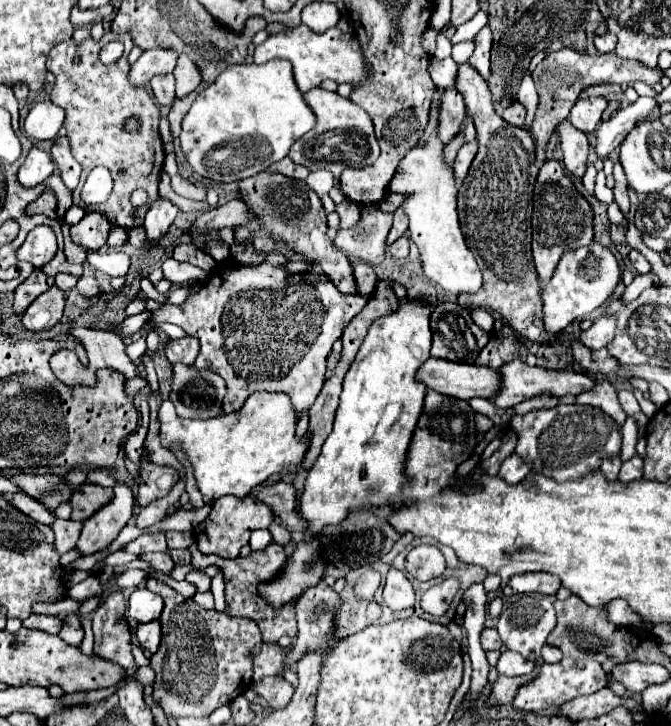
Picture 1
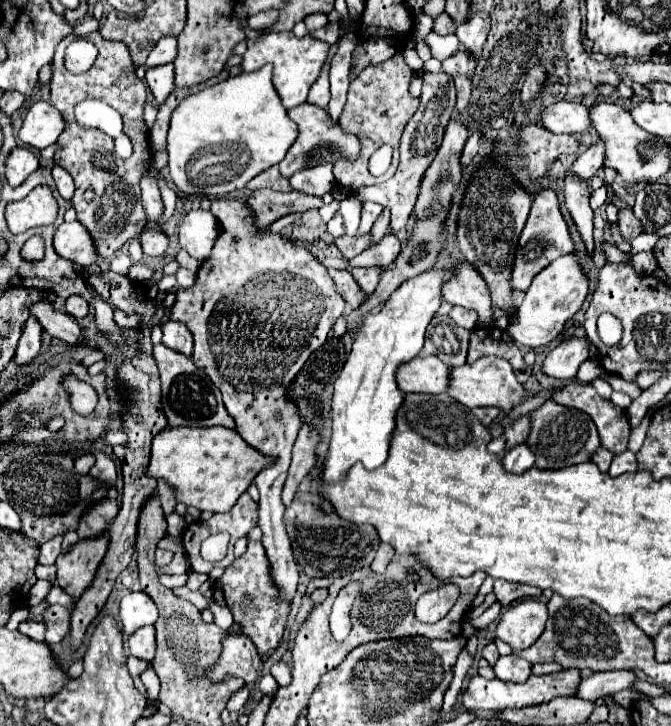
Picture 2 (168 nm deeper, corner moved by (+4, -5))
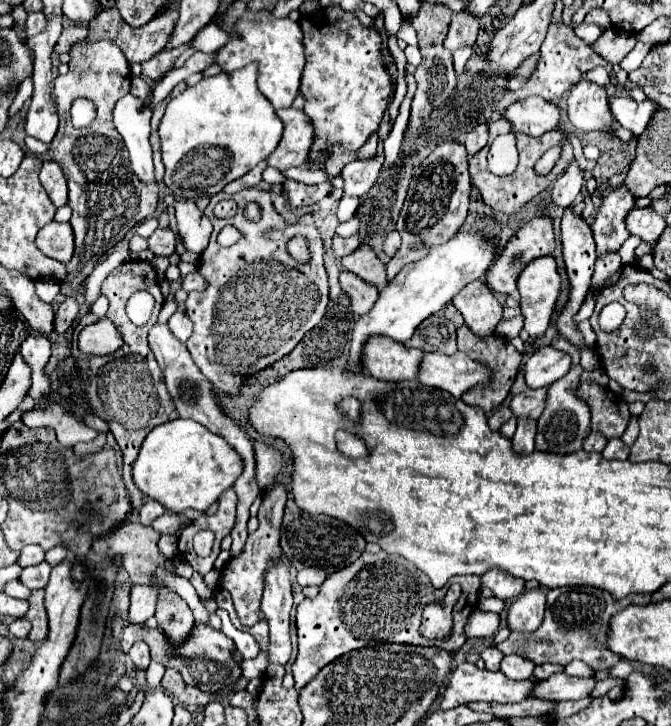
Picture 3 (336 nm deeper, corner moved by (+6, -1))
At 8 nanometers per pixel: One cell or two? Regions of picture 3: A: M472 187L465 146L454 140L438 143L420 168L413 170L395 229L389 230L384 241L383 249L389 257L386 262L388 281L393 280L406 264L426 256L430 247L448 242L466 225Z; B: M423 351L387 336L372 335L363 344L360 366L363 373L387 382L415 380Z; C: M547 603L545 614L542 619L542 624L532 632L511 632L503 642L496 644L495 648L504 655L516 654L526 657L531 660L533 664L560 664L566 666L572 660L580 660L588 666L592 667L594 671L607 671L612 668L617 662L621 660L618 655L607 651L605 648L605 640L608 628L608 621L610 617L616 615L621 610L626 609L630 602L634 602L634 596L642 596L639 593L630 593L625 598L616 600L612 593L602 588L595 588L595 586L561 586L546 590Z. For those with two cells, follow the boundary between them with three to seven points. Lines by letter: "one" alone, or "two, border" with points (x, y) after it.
A: two, border (394, 230), (399, 234), (400, 244), (395, 253), (389, 258)
B: one
C: one

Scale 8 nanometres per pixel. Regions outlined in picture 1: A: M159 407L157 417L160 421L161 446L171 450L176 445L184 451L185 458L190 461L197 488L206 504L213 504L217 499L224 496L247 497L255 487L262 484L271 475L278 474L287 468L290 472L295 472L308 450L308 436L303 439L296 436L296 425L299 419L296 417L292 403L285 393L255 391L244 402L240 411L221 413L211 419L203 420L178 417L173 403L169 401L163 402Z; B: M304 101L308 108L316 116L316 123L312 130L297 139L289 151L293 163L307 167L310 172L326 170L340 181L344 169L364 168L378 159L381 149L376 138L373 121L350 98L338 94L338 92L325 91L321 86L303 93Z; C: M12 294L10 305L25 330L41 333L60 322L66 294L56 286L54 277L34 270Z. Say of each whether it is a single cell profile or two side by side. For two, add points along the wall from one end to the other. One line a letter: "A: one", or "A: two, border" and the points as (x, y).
A: one
B: one
C: two, border (54, 284), (40, 294), (25, 309), (20, 315), (19, 320)

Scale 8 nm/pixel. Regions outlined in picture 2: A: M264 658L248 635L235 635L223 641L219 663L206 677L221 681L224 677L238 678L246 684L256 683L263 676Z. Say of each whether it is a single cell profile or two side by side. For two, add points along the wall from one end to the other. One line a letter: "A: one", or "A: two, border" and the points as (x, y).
A: one

